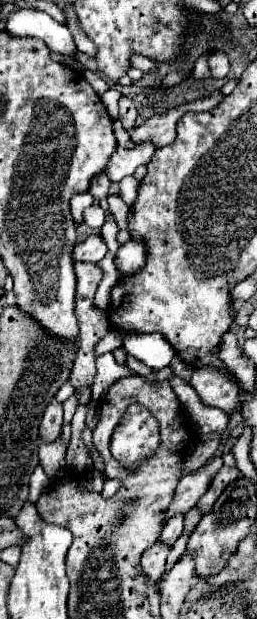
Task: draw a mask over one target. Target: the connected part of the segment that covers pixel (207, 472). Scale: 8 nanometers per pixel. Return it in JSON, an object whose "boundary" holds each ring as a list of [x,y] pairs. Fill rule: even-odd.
{"boundary":[[[214,457],[208,465],[204,465],[196,473],[190,473],[190,475],[180,479],[180,483],[176,487],[176,493],[174,493],[174,499],[168,505],[168,513],[166,513],[164,525],[176,513],[188,513],[198,503],[198,499],[208,491],[208,485],[210,485],[212,477],[218,473],[220,467],[222,467],[222,459]]]}

